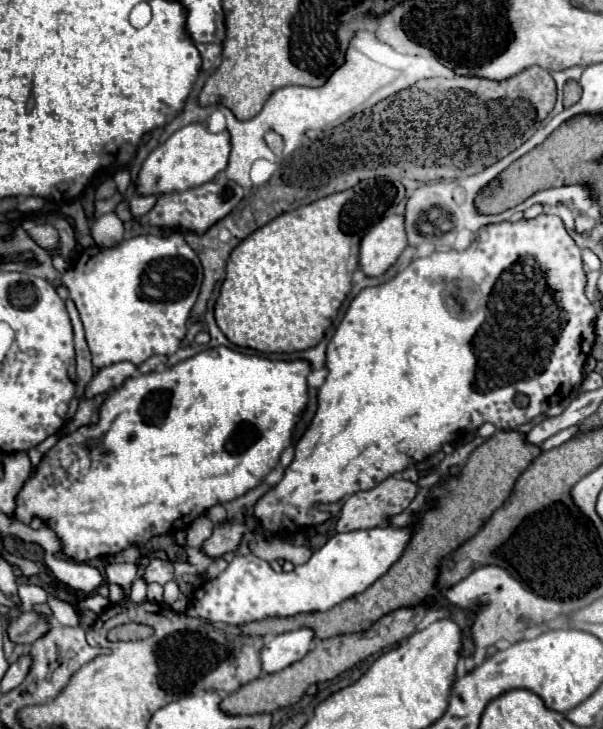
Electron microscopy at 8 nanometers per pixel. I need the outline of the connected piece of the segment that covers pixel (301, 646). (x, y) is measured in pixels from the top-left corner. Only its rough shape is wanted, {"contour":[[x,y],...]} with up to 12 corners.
{"contour":[[312,628],[272,636],[262,648],[264,672],[284,670],[314,646]]}

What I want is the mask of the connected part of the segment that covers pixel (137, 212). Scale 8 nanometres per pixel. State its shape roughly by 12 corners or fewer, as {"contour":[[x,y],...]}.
{"contour":[[132,196],[132,216],[144,216],[154,208],[158,196]]}

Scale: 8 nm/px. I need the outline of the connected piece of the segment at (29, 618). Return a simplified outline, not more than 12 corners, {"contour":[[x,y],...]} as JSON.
{"contour":[[24,612],[8,626],[14,644],[32,644],[48,632],[48,616]]}

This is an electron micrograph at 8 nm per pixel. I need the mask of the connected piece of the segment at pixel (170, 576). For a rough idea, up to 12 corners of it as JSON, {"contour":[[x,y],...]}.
{"contour":[[152,558],[144,572],[146,582],[166,584],[174,580],[170,560]]}

